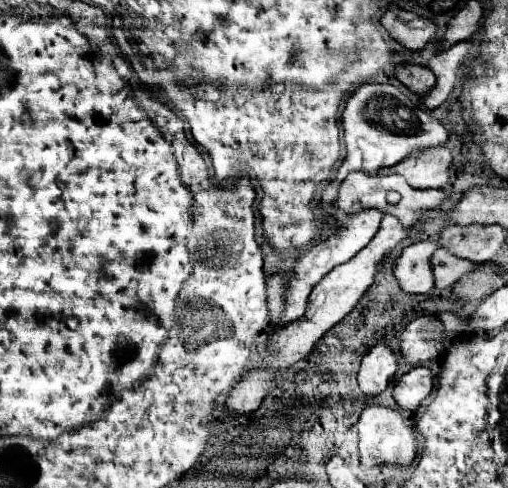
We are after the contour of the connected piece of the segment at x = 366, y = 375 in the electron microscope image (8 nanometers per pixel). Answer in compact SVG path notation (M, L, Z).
M376 343L364 355L362 367L358 371L358 383L362 393L368 397L376 397L388 387L396 371L398 371L398 355L386 343Z

